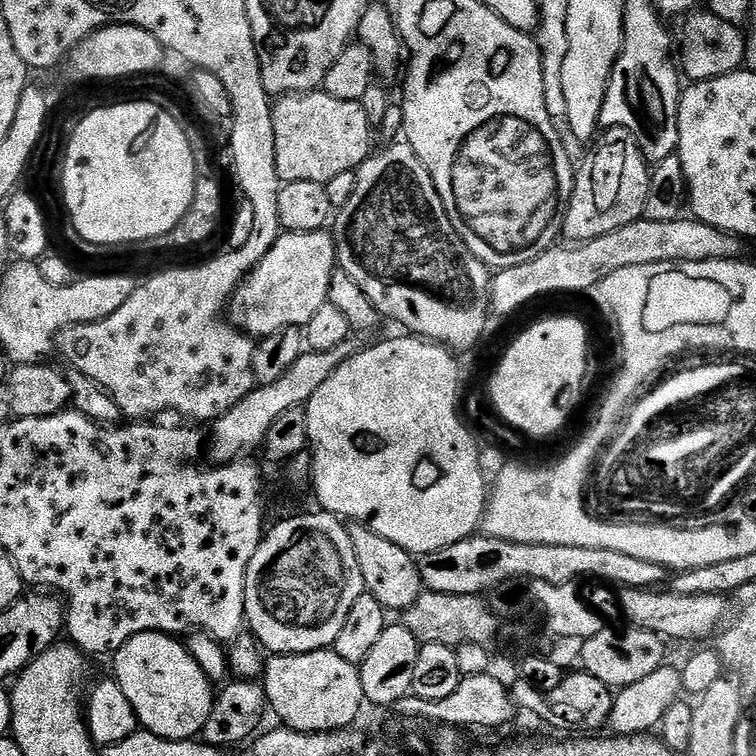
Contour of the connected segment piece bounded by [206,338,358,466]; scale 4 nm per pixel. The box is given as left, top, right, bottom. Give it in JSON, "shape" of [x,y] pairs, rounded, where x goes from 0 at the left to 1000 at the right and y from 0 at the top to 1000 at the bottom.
{"shape":[[[466,447],[452,452],[452,458],[442,458],[442,463],[403,463],[394,479],[389,479],[389,484],[384,484],[384,489],[378,489],[378,495],[368,500],[368,505],[335,513],[331,521],[325,521],[325,526],[320,526],[320,532],[315,532],[315,537],[306,540],[298,550],[291,550],[279,562],[280,583],[276,587],[274,583],[272,587],[272,603],[275,598],[280,607],[276,610],[282,615],[295,616],[319,607],[327,599],[323,598],[327,593],[343,594],[357,563],[362,563],[362,553],[368,553],[368,548],[378,548],[378,542],[402,540],[407,529],[415,526],[415,516],[421,516],[421,511],[426,511],[426,505],[431,505],[431,500],[437,500],[437,495],[442,495],[442,489],[447,489],[447,484],[452,484],[452,479],[462,476],[471,464],[474,455]]]}

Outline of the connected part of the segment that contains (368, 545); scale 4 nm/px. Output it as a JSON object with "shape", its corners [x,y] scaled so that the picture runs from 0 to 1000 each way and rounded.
{"shape":[[[470,690],[459,694],[463,717],[468,717],[468,738],[474,738],[474,749],[479,754],[479,770],[483,783],[488,783],[505,802],[519,812],[533,811],[536,804],[548,802],[556,788],[558,774],[552,742],[544,730],[532,728],[532,722],[521,722],[516,712],[505,712],[505,706],[495,706],[483,693]]]}

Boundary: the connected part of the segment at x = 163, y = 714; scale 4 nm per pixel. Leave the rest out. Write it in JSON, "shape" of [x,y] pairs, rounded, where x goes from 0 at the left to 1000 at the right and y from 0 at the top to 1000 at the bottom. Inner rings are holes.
{"shape":[[[189,836],[177,839],[172,849],[167,849],[147,869],[151,898],[161,907],[161,918],[172,923],[172,934],[177,934],[177,944],[184,962],[192,968],[201,968],[221,979],[253,979],[263,975],[272,960],[272,950],[278,950],[283,925],[283,905],[267,892],[267,881],[257,876],[247,856],[238,852],[231,840],[220,836]]]}

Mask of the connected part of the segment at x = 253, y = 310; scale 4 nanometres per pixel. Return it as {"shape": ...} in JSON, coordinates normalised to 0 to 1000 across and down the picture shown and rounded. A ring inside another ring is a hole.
{"shape":[[[434,304],[422,307],[376,307],[362,320],[357,336],[341,347],[332,362],[324,365],[323,374],[313,381],[304,398],[304,423],[316,438],[335,446],[348,447],[374,434],[401,435],[415,421],[415,415],[427,402],[434,401],[437,368],[446,358],[444,320]]]}

